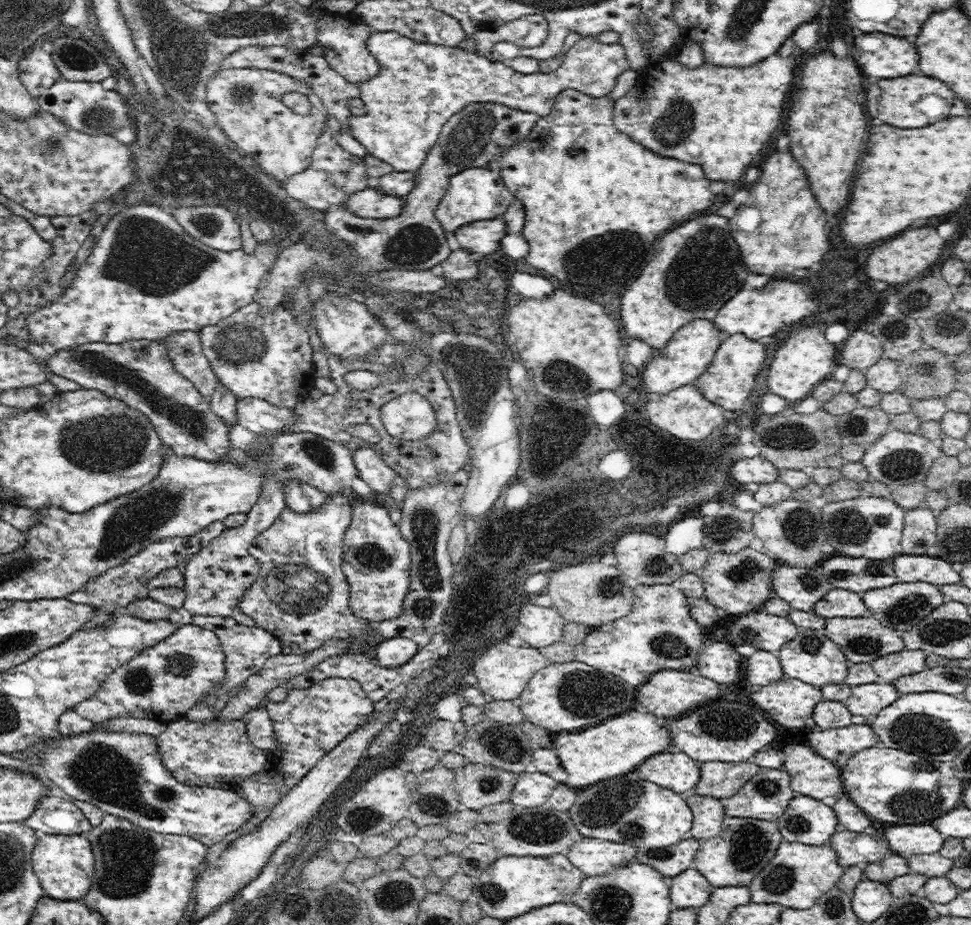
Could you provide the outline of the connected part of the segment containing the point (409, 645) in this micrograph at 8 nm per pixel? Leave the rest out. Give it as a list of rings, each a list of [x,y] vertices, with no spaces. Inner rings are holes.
[[[396,637],[382,641],[377,646],[375,660],[384,667],[397,667],[406,664],[414,658],[419,649],[417,642],[410,638]]]

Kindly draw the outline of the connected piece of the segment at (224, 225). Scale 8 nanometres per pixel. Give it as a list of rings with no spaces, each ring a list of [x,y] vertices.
[[[184,206],[174,218],[190,237],[219,251],[242,248],[240,225],[224,206]]]

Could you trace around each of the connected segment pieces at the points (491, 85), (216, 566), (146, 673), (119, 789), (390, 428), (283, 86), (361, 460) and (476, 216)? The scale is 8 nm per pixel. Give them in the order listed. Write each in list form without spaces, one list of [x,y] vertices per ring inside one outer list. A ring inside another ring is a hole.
[[[396,31],[372,32],[367,40],[369,51],[380,63],[380,72],[358,84],[360,98],[365,106],[362,116],[350,114],[348,122],[351,135],[366,148],[371,155],[387,162],[393,170],[400,172],[417,171],[425,161],[431,148],[439,138],[439,133],[448,119],[460,112],[470,103],[498,103],[508,108],[520,109],[522,112],[533,112],[540,117],[550,114],[557,96],[566,89],[574,89],[588,96],[600,98],[612,92],[616,78],[628,70],[625,48],[618,42],[604,44],[592,36],[581,37],[564,56],[562,64],[554,72],[540,70],[524,74],[502,61],[493,61],[490,57],[478,52],[444,46],[443,44],[426,44],[416,42]]]
[[[272,473],[265,474],[261,495],[242,526],[225,528],[220,536],[212,540],[206,548],[199,550],[187,563],[183,574],[182,587],[186,591],[183,607],[192,616],[231,616],[240,624],[256,628],[254,619],[246,616],[238,607],[244,592],[259,583],[260,563],[251,556],[249,548],[254,538],[278,520],[282,510],[287,507],[283,488]]]
[[[194,623],[182,625],[166,640],[144,648],[128,664],[108,674],[98,692],[73,708],[82,718],[95,722],[120,716],[148,718],[169,723],[184,715],[199,700],[205,699],[225,677],[225,653],[218,635]]]
[[[93,729],[53,741],[39,756],[41,770],[72,800],[84,800],[130,823],[164,835],[185,835],[206,847],[236,833],[254,816],[254,807],[238,791],[182,784],[162,764],[157,737]]]
[[[404,393],[381,407],[382,429],[386,436],[422,440],[436,430],[436,412],[420,393]]]
[[[229,68],[215,72],[208,81],[205,102],[238,150],[254,157],[262,170],[284,182],[311,165],[311,154],[329,115],[308,83],[259,68]],[[291,92],[302,93],[310,99],[310,112],[296,112],[287,107],[283,96]]]
[[[358,443],[353,452],[358,478],[365,483],[367,490],[390,494],[390,486],[398,474],[386,464],[386,461],[368,445]]]
[[[492,160],[484,166],[467,168],[452,176],[435,213],[444,234],[448,236],[454,234],[462,224],[503,216],[514,200],[515,196],[508,190],[501,177],[500,165]]]

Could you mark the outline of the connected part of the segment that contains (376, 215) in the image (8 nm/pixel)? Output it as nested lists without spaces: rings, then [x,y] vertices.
[[[375,185],[349,193],[344,203],[356,216],[371,219],[393,219],[404,208],[402,197],[384,194]]]

